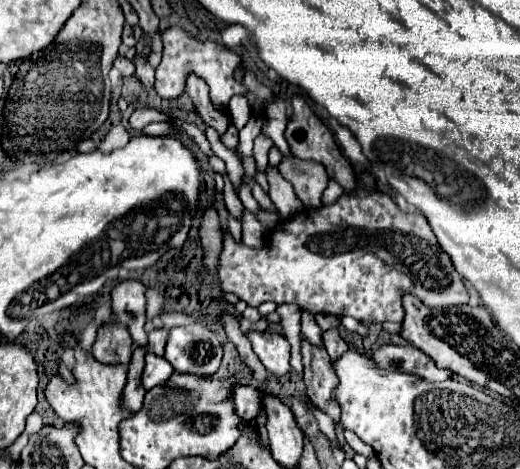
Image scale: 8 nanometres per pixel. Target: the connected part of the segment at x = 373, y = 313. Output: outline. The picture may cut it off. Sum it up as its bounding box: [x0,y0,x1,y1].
[218,187,468,323]

